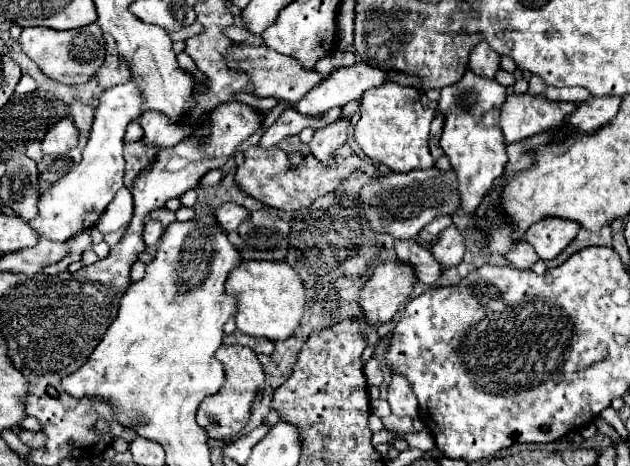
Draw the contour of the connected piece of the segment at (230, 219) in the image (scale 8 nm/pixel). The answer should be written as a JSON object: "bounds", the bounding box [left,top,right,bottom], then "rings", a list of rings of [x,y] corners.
{"bounds":[216,202,248,232],"rings":[[[228,202],[228,204],[222,204],[218,210],[216,210],[216,222],[220,224],[220,228],[224,228],[224,232],[232,232],[246,216],[248,216],[248,210],[234,204],[234,202]]]}

